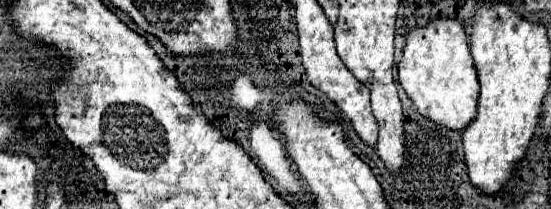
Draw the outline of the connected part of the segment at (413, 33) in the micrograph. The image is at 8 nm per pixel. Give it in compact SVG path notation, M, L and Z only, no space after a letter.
M437 19L425 27L411 29L399 63L399 83L419 115L433 121L437 127L451 131L467 129L469 121L477 115L479 81L467 45L465 27L455 19Z

